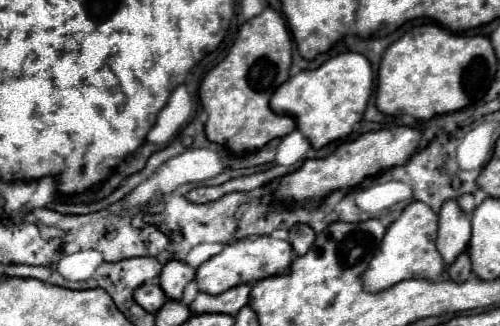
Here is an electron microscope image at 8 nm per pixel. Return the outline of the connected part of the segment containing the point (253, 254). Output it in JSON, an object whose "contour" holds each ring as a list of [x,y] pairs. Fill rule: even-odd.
{"contour":[[[259,236],[255,240],[245,238],[245,240],[237,240],[229,246],[225,246],[225,250],[221,254],[217,254],[211,260],[207,260],[205,264],[201,264],[197,268],[195,282],[201,292],[215,296],[215,294],[223,294],[225,290],[229,290],[233,286],[239,286],[241,282],[253,284],[253,282],[259,282],[269,276],[289,274],[291,262],[293,262],[293,248],[287,240],[275,240],[271,236]]]}

